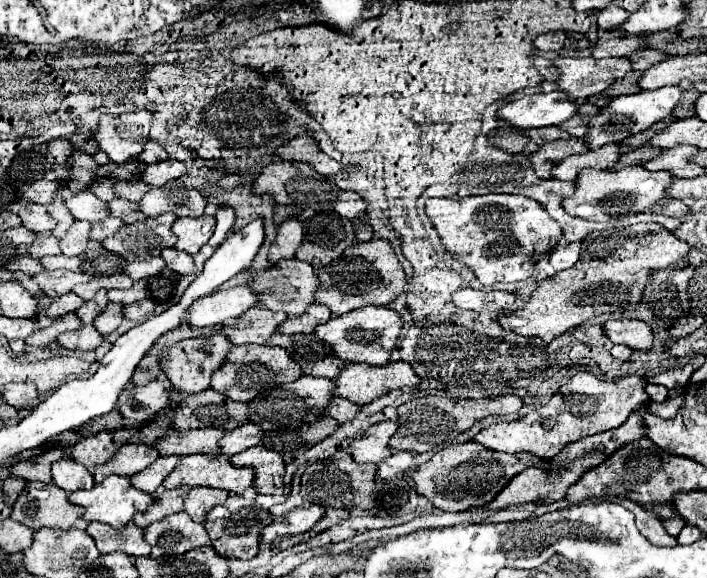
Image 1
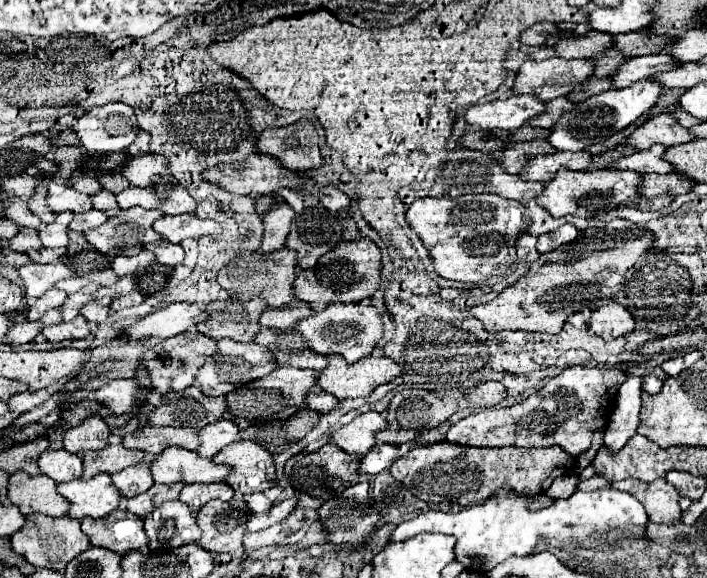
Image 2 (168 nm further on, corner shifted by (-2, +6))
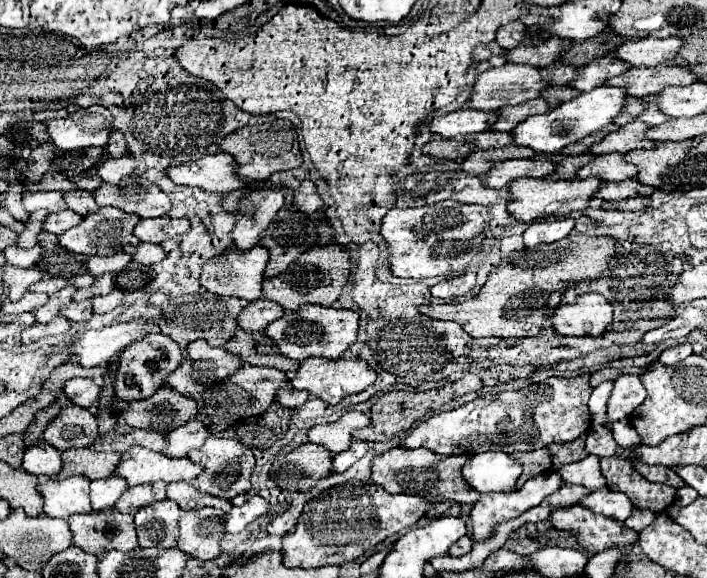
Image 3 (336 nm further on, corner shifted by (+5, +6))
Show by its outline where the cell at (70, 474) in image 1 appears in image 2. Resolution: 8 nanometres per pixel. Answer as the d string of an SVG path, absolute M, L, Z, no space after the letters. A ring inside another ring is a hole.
M47 450L39 456L39 470L55 482L71 482L81 478L83 460L67 450Z

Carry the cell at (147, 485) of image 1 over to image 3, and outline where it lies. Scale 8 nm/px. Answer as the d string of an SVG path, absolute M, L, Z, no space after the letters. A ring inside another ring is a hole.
M114 474L104 478L104 480L92 482L90 484L92 510L100 512L100 510L106 510L106 508L112 508L126 488L128 488L128 484L122 478L116 478Z

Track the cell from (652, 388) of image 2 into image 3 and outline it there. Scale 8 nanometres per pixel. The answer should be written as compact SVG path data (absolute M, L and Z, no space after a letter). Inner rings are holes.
M622 374L614 380L612 394L608 398L608 416L610 420L628 418L636 406L646 398L646 390L636 374Z

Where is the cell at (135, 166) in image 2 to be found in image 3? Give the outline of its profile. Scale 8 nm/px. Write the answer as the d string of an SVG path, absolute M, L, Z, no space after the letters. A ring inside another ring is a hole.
M122 156L122 158L108 158L102 164L98 164L98 176L108 184L118 184L124 176L134 174L134 158Z

